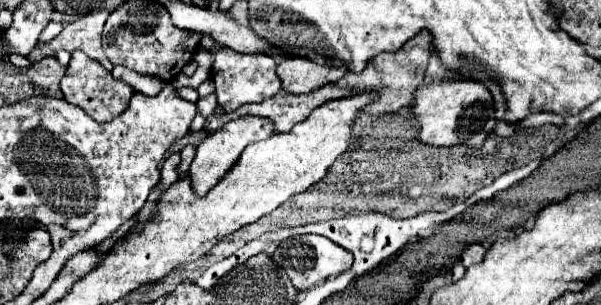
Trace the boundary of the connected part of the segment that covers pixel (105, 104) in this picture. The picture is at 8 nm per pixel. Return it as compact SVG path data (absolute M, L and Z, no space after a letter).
M80 50L72 52L72 60L68 64L68 70L66 70L62 82L60 82L60 88L64 92L66 102L82 108L96 122L110 122L112 118L122 114L128 108L130 98L134 94L134 90L128 84L124 84L120 80L114 80L112 74L106 72L106 68L102 68L96 60L88 58Z

